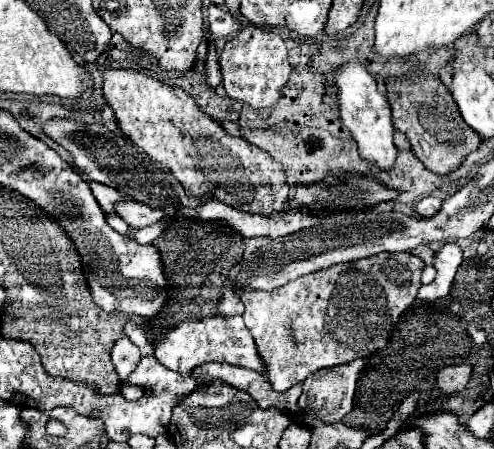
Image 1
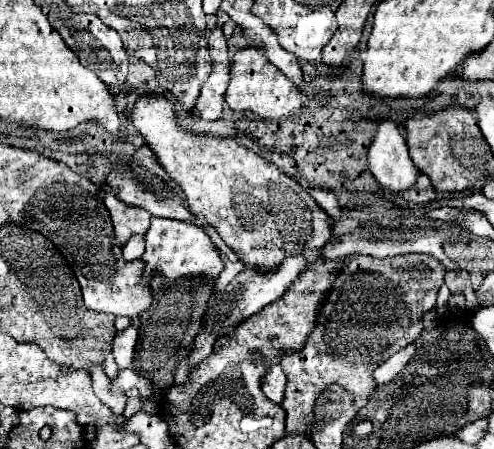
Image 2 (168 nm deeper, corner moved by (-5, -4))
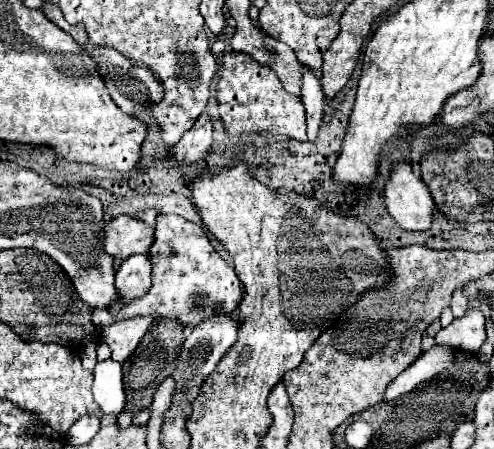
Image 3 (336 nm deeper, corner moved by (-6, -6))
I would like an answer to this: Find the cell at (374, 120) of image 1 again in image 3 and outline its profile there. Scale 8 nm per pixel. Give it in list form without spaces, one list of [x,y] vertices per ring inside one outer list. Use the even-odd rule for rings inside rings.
[[[396,163],[384,189],[388,213],[404,231],[428,231],[434,217],[434,201],[426,183],[408,163]]]

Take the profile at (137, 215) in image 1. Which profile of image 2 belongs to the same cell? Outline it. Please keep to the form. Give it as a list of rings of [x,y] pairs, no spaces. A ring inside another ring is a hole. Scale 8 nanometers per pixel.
[[[151,219],[151,227],[145,233],[145,253],[141,259],[145,261],[145,281],[151,281],[155,271],[163,275],[165,283],[185,275],[201,275],[207,281],[217,281],[223,271],[223,261],[219,259],[209,235],[201,227],[179,219]]]

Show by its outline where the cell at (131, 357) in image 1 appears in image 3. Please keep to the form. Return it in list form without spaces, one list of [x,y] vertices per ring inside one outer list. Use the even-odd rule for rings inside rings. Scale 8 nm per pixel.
[[[134,317],[128,321],[116,321],[104,329],[104,341],[112,351],[112,359],[124,363],[138,347],[146,331],[152,327],[152,317]]]

